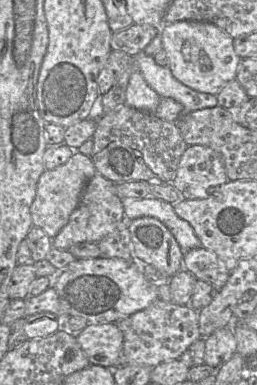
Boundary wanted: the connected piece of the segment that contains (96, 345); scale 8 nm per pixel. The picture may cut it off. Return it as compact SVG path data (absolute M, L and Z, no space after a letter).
M114 322L87 325L76 335L90 365L116 368L120 363L123 334Z

